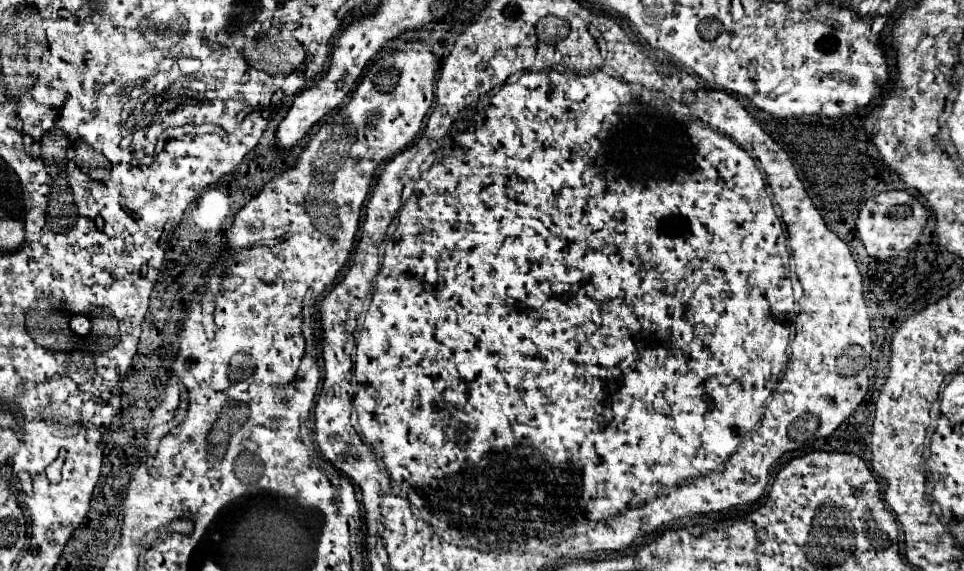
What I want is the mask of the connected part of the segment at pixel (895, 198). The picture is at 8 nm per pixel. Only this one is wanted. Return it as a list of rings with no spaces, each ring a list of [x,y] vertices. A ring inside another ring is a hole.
[[[890,190],[890,192],[876,194],[862,206],[858,222],[856,222],[856,232],[860,234],[862,244],[866,246],[868,254],[872,258],[886,260],[886,258],[900,254],[906,248],[910,248],[916,242],[922,228],[926,226],[928,218],[930,218],[930,214],[918,198],[914,198],[912,194],[908,194],[904,190]]]

